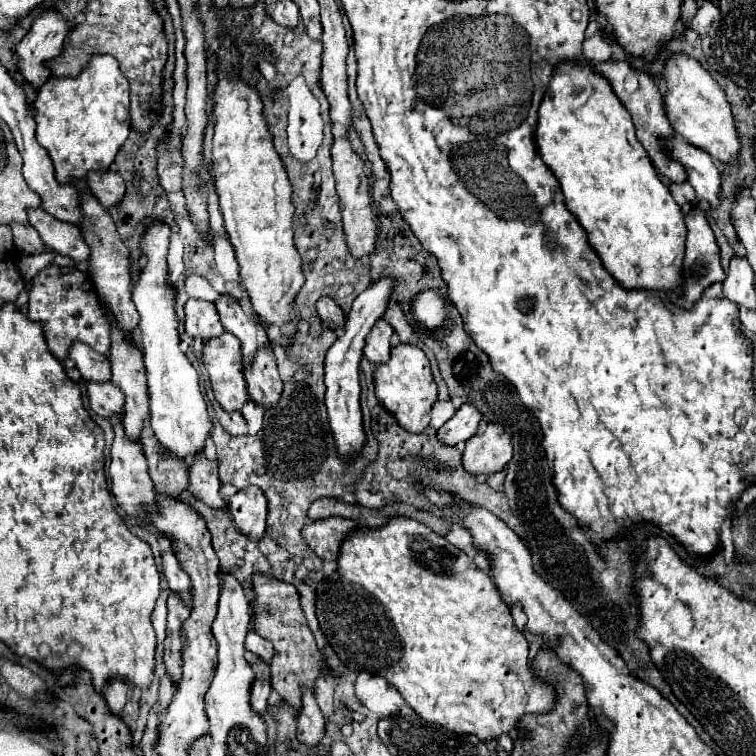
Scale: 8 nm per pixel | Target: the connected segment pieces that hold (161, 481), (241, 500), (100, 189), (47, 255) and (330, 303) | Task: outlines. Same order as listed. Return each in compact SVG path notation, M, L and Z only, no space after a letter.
M145 426L143 430L143 452L149 464L149 476L153 480L155 492L165 498L179 498L183 490L189 486L189 470L183 462L173 462L161 446L157 446L157 438L153 438L153 430Z
M247 486L229 500L229 512L241 534L261 538L265 534L267 500L259 486Z
M93 172L87 178L87 188L101 202L105 210L115 208L125 194L125 182L115 172Z
M43 252L43 254L37 254L37 256L23 256L19 260L19 270L25 278L25 282L29 282L35 274L41 272L41 268L49 266L55 258L55 252Z
M327 296L319 298L317 304L315 304L315 308L317 308L317 314L321 316L321 320L323 320L323 324L325 324L327 328L337 330L339 326L345 326L345 314L343 314L343 310L335 304L333 298L327 298Z

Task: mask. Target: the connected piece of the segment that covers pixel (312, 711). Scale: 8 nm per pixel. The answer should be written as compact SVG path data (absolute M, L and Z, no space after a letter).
M305 690L303 708L299 712L297 738L307 746L315 746L323 736L325 736L325 718L315 702L315 694L311 690Z

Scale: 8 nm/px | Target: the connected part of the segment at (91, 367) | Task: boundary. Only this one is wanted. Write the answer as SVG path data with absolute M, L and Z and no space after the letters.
M83 342L71 346L69 358L75 360L77 370L85 382L109 382L111 380L111 362L105 354L93 352Z

